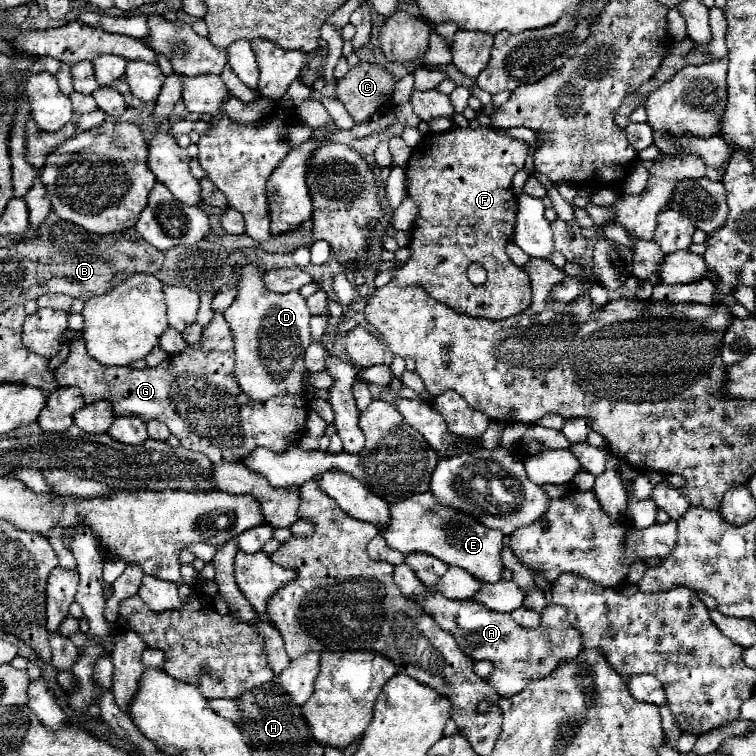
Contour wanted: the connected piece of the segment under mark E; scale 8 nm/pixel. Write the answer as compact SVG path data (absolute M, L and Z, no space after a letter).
M432 492L412 494L404 500L396 500L390 504L390 522L380 528L380 536L386 540L390 548L396 548L404 556L410 552L426 552L448 566L460 566L468 570L482 582L498 582L502 574L502 538L500 530L486 528L476 518L468 516L466 512L440 504Z

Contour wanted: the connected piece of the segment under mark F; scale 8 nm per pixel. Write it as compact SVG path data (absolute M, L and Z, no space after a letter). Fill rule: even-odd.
M478 126L478 128L452 128L448 132L440 132L440 134L434 134L434 132L428 132L420 144L412 150L412 156L408 160L408 168L406 168L406 184L408 184L408 194L414 198L414 202L418 204L420 208L420 214L418 214L418 220L416 220L416 228L412 232L412 242L410 242L410 258L406 262L406 266L402 266L398 272L396 272L396 282L398 284L422 284L426 288L428 294L432 294L438 302L454 308L456 312L462 312L466 316L474 316L474 318L488 318L488 320L504 320L504 318L510 318L510 316L516 316L520 312L524 312L528 306L530 306L530 280L528 276L524 274L522 268L518 268L504 252L504 246L506 242L513 240L514 235L514 222L516 222L516 196L512 192L512 176L522 170L526 158L528 158L528 152L530 152L532 144L528 144L526 140L518 140L518 138L512 138L508 134L502 134L502 132L494 132L494 128L484 128L484 126ZM472 262L478 262L484 266L484 270L488 272L488 278L484 284L476 286L468 280L466 276L466 270Z

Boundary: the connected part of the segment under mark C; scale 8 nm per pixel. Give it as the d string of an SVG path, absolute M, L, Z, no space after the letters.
M360 62L352 66L344 78L338 80L336 96L342 100L354 122L362 124L370 122L378 110L388 108L396 82L398 80L386 68L370 62Z

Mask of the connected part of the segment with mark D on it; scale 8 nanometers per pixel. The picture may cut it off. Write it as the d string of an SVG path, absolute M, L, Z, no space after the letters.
M248 262L238 276L238 294L224 318L234 338L238 384L252 400L268 400L280 392L296 394L306 388L316 392L308 384L304 368L304 352L310 344L310 318L300 292L270 292L264 284L264 274L254 262Z

